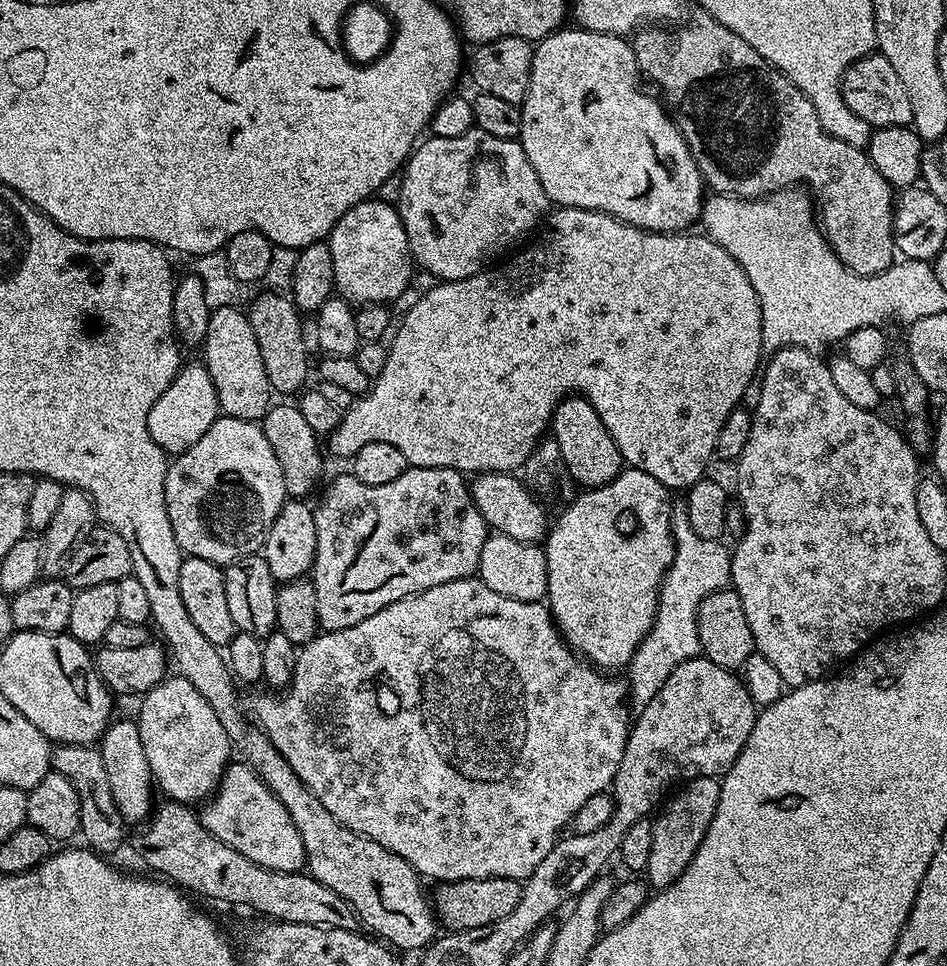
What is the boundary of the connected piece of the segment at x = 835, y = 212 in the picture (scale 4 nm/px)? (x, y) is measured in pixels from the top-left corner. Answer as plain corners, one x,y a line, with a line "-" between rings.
696,10
692,16
692,21
689,24
683,24
679,25
681,28
677,32
672,29
675,28
672,26
645,26
631,37
630,43
636,55
637,69
645,77
648,75
660,87
661,93
659,92
659,95
662,97
672,121
675,122
676,129
682,134
705,185
711,191
713,188
713,193
741,198
759,198
769,192
779,192
791,189
793,186
803,186
810,190
815,203
818,205
818,220
822,225
824,235
827,236
829,244
836,252
836,257
847,268
854,270
854,274
859,276
881,276
882,273
889,271
893,267
891,265
892,259
897,259
898,256
896,239
892,233
894,189
890,182
886,182
886,178
882,178
882,174
878,174
878,170
874,170
867,151
830,135
822,126
822,122
818,122
818,110
814,110
814,102
810,102
810,98
806,98
806,94
802,94
802,90
798,90
798,86
794,86
794,82
790,82
790,78
786,78
781,72
770,71
770,65
766,62
766,58
762,58
762,54
758,54
758,50
754,50
754,46
750,46
750,42
742,42
742,38
738,38
738,34
734,34
734,30
722,26
722,22
718,22
708,12

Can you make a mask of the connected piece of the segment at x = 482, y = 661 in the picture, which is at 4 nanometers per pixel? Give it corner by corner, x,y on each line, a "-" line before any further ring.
469,578
454,582
442,582
442,586
430,586
430,590
422,590
412,596
402,598
398,602
390,602
390,606
378,610
378,614
370,614
370,618
362,618
362,622
358,622
346,630
321,631
310,643
299,649
296,668
292,671
292,680
283,695
268,694
272,696
258,697
252,704
252,712
250,708
250,716
259,728
268,735
270,742
274,742
278,754
282,754
282,758
286,758
286,762
290,762
290,770
294,770
294,774
298,774
298,778
302,778
302,782
314,794
314,798
318,798
318,802
322,802
322,806
326,806
326,810
330,810
330,814
334,814
334,818
338,818
338,822
342,822
342,826
378,842
378,846
386,846
386,850
402,857
415,872
420,873
421,877
428,879
429,876
430,879
436,880
435,882
481,880
482,878
510,878
523,882
534,870
534,866
538,866
538,862
542,862
542,858
546,858
546,854
550,854
550,850
556,845
557,840
561,839
562,833
571,825
574,814
578,814
578,810
582,810
582,805
588,799
594,798
594,794
608,792
611,789
612,780
616,777
616,771
622,762
622,754
626,750
630,727
630,704
626,699
625,681
623,679
615,680
612,676
615,675
605,674
568,647
568,643
560,634
560,629
556,627
556,621
553,620
551,612
548,611
547,603
522,602
514,598
506,598
502,594
498,594
498,590
490,590
490,586
483,584
479,578

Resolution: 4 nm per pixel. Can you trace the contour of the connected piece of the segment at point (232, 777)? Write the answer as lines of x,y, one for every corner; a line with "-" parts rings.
247,762
239,763
229,763
219,786
199,809
198,818
218,842
226,842
230,850
238,850
250,862
275,872
301,871
306,864
306,850
298,826
257,772

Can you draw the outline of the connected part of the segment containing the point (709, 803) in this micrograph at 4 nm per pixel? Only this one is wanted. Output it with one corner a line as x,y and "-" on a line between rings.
699,776
682,784
675,792
673,798
669,797
659,809
658,818
653,819
653,845
650,846
644,876
656,890
672,885
685,872
690,859
697,852
717,809
720,780
712,776

